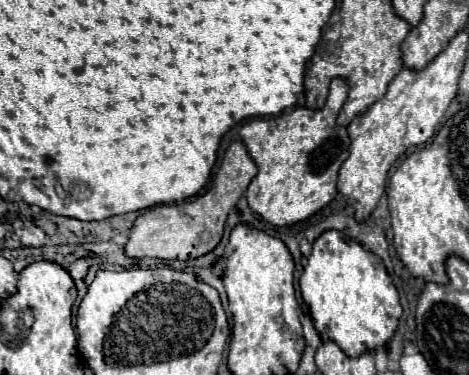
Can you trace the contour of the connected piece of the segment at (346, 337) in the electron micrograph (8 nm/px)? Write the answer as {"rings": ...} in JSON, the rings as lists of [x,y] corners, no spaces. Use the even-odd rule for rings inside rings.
{"rings":[[[328,230],[316,242],[312,244],[312,254],[308,258],[308,264],[300,276],[300,292],[304,302],[310,308],[310,316],[314,322],[314,328],[320,336],[326,336],[334,344],[338,344],[346,356],[360,356],[362,352],[372,352],[376,348],[382,348],[390,342],[390,338],[396,332],[398,320],[402,316],[402,306],[398,298],[398,290],[394,288],[390,276],[386,274],[386,268],[378,256],[368,252],[362,244],[356,240],[346,238],[346,234],[338,230]]]}

